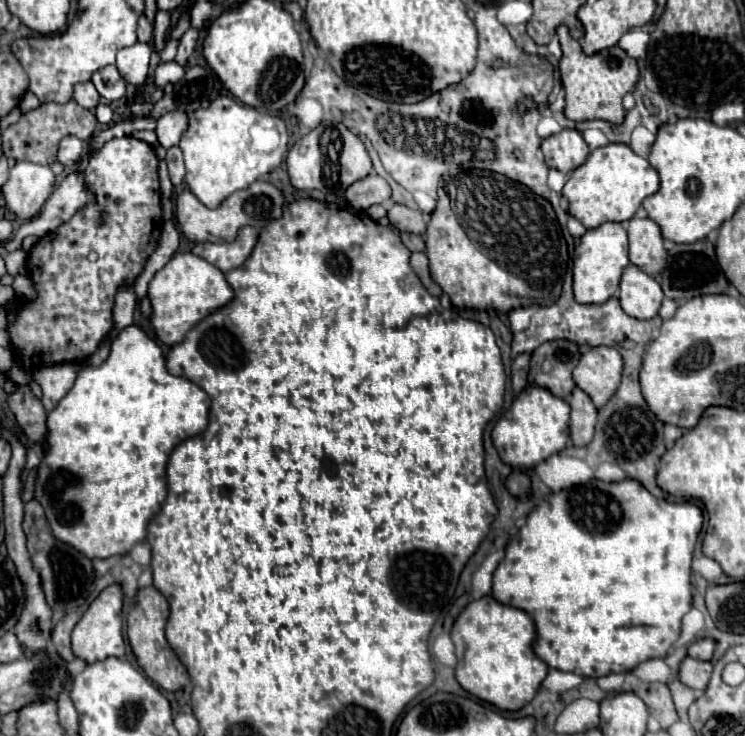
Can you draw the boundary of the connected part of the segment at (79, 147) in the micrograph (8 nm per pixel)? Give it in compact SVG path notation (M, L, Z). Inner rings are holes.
M67 136L67 138L61 140L61 144L59 144L59 162L67 170L75 168L79 164L81 156L83 156L83 142L79 138Z

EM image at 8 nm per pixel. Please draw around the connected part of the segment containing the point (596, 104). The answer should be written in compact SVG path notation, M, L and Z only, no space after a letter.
M567 26L557 28L557 36L563 48L563 58L559 62L561 80L565 86L565 116L575 122L583 120L607 120L613 124L621 124L625 118L625 108L621 104L623 96L631 92L639 80L639 66L637 60L631 58L625 50L619 46L613 46L609 50L601 50L593 56L583 54L579 42L571 38Z

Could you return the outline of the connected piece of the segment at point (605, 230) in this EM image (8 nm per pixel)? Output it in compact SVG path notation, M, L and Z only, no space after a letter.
M605 222L599 228L587 230L573 254L573 292L579 304L603 304L619 290L623 268L629 264L627 230L623 224Z

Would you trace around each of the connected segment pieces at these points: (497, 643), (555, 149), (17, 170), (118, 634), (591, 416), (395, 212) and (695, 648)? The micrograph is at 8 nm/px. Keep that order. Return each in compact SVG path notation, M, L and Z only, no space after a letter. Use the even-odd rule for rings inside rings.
M493 596L469 602L451 630L459 658L455 668L457 682L473 696L491 702L501 710L523 708L533 700L549 672L549 666L533 652L535 636L535 622L525 610L505 606Z
M561 130L549 138L543 140L541 150L545 154L545 162L549 168L555 168L559 172L573 172L577 166L581 166L589 156L589 146L583 140L579 130Z
M17 162L3 186L5 202L11 212L23 220L35 218L55 188L55 174L49 166Z
M109 584L87 608L87 612L83 614L83 618L77 622L73 636L71 636L71 644L73 644L73 652L83 658L85 662L93 662L99 658L109 658L109 656L123 656L125 654L125 640L123 640L123 618L121 618L121 610L123 610L123 592L119 584Z
M575 388L569 396L571 406L571 440L575 446L587 446L593 440L597 410L591 398L581 390Z
M393 204L387 214L393 228L399 232L413 232L413 234L425 234L425 220L419 210L411 210L403 204Z
M701 638L701 640L697 640L689 646L689 656L697 658L697 660L711 660L713 658L713 648L715 648L713 640Z

